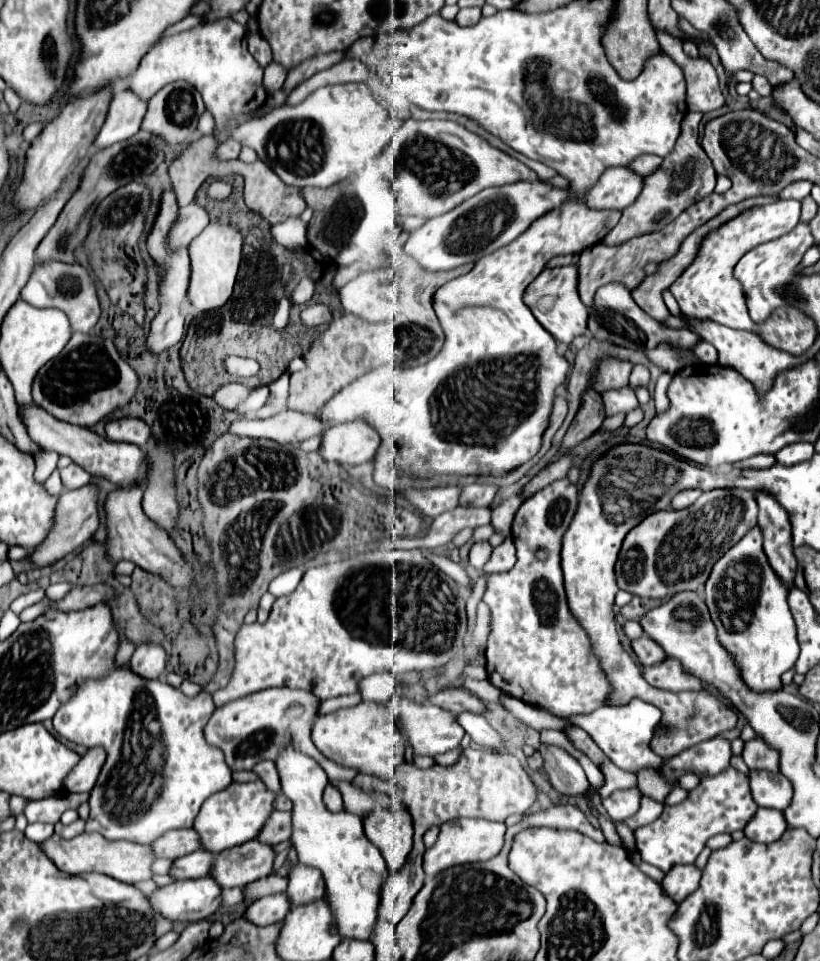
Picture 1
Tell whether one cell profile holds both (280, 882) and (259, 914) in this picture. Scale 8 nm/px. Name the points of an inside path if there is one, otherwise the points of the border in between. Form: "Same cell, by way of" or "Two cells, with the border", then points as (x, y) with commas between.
Two cells, with the border (250, 903), (255, 902), (257, 899), (261, 899), (261, 897), (266, 897), (267, 895), (274, 895), (275, 893), (286, 892)

